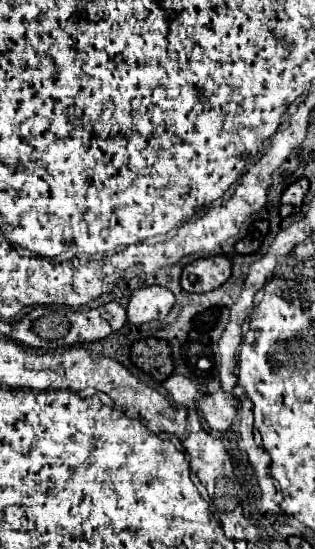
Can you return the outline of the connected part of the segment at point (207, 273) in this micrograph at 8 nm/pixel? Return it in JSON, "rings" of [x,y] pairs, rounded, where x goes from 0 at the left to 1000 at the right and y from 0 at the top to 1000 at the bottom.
{"rings":[[[705,464],[641,468],[597,479],[571,505],[571,523],[597,534],[660,534],[730,505],[730,475]]]}

